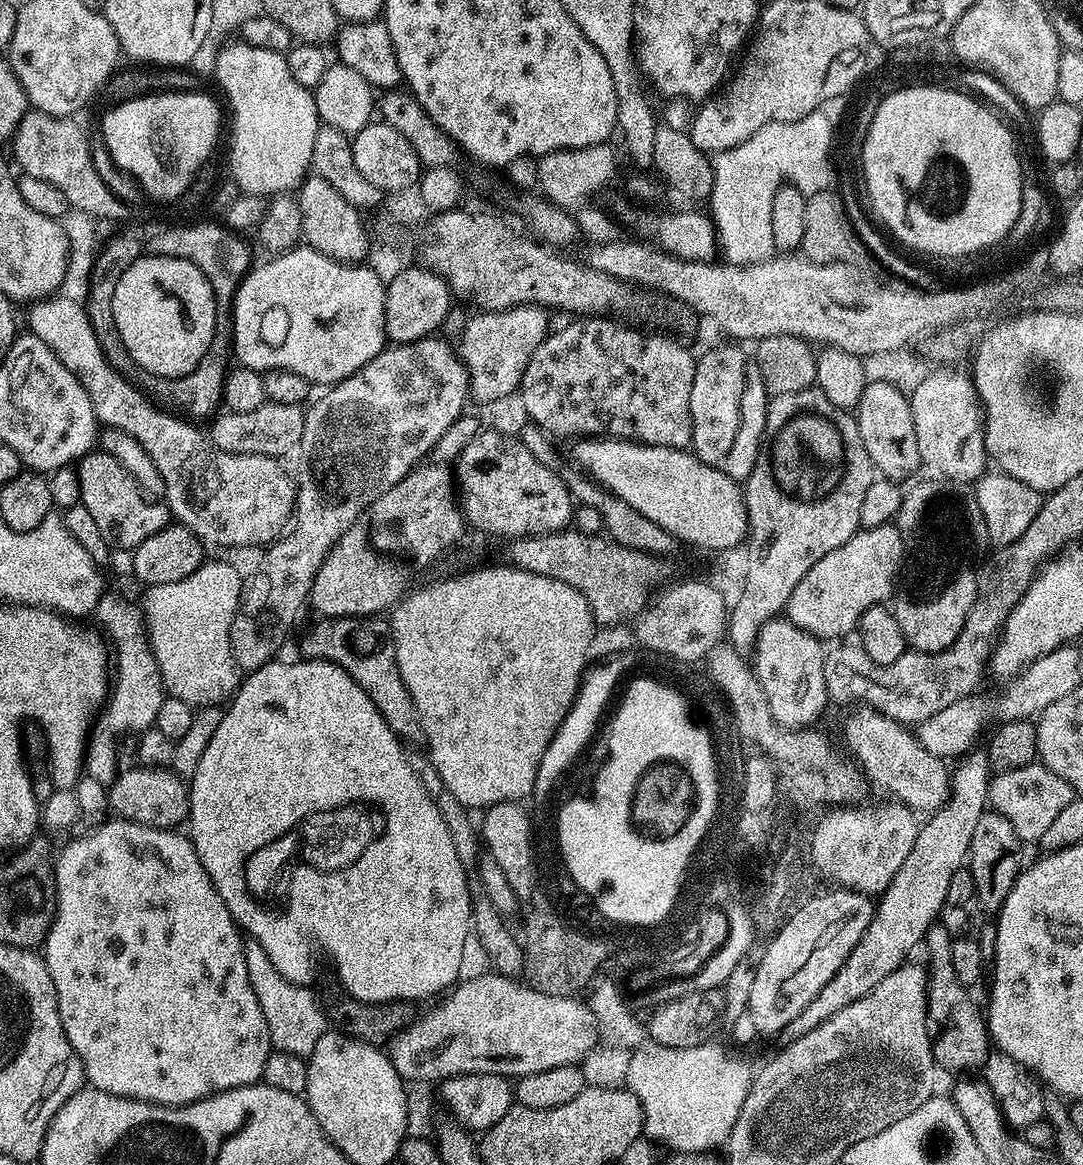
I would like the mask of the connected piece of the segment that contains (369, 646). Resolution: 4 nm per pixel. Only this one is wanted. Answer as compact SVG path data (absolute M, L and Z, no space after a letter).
M338 616L335 618L317 619L313 628L304 632L300 640L299 655L306 660L331 660L362 690L366 690L366 698L378 706L378 714L386 718L386 726L400 740L401 744L423 749L424 727L418 714L418 706L414 706L414 698L410 698L410 690L406 690L406 682L398 670L396 657L396 639L392 636L389 621L384 618L357 618L354 616Z

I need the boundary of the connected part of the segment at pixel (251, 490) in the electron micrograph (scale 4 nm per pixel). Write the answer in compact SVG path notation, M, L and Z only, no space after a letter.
M53 294L29 307L32 308L28 312L31 335L42 338L54 350L58 362L82 382L97 421L103 427L126 432L148 452L164 480L164 500L169 513L210 546L244 548L273 543L293 519L298 491L294 480L292 484L284 473L280 465L283 463L275 456L222 451L212 445L205 433L194 428L193 423L160 409L110 366L106 354L102 354L102 346L98 346L98 338L94 338L87 307L81 301L79 304L60 295L64 294Z

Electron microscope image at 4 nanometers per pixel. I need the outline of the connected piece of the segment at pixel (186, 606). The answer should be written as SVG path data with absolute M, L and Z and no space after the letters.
M208 560L178 582L149 585L140 600L165 691L193 708L219 705L239 687L231 630L240 608L243 581L232 565Z

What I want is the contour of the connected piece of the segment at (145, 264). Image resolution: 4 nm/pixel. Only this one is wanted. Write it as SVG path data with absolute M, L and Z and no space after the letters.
M141 254L114 286L114 322L130 358L159 376L196 371L216 333L216 295L208 279L190 262L173 256Z

